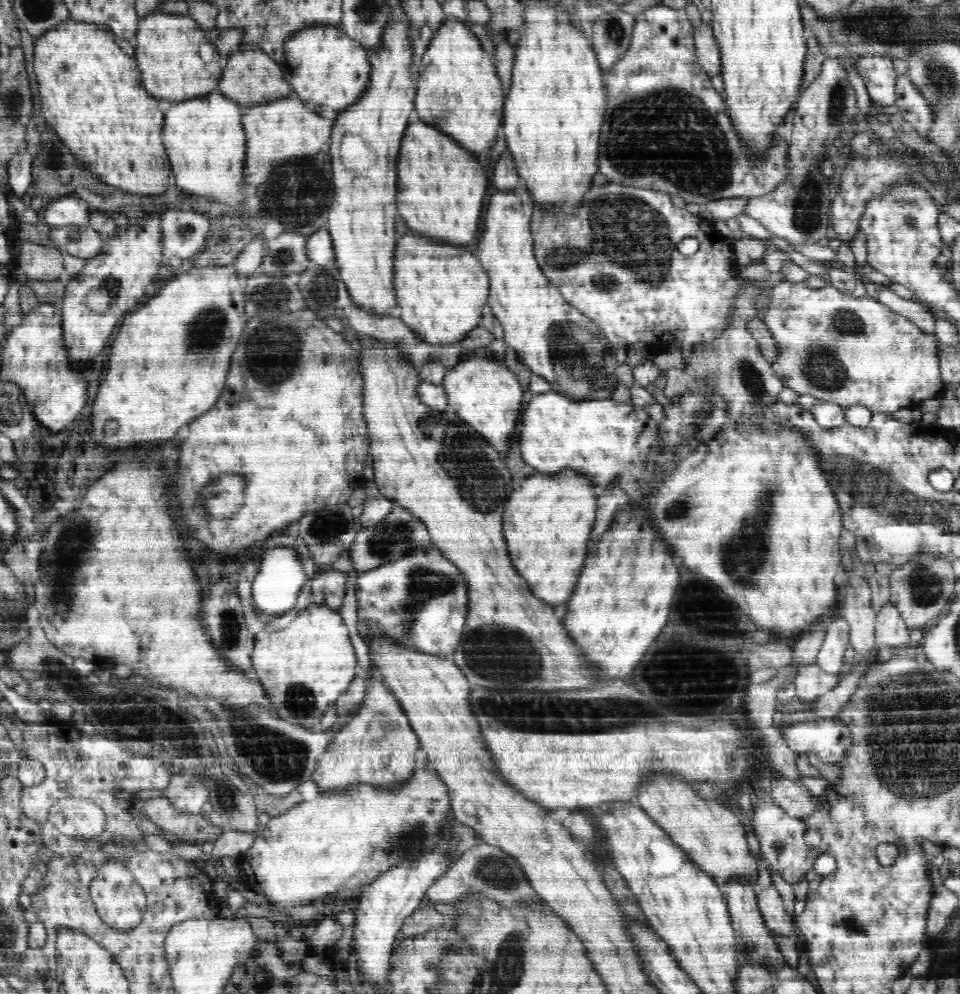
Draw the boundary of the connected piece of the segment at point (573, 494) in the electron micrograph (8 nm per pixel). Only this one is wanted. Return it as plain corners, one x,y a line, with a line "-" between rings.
568,469
550,476
534,474
510,494
502,518
508,556
538,600
555,606
570,598
586,560
596,504
594,485
588,484
578,472
570,474

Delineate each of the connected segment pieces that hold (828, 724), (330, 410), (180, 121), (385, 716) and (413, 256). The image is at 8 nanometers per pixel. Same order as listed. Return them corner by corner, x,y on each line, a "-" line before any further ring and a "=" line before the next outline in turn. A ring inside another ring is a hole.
831,719
798,720
782,732
787,748
798,756
815,752
824,763
837,764
852,747
852,733
844,723
=
309,307
302,308
298,312
289,312
271,317
253,316
248,319
244,336
240,338
240,344
238,344
236,352
234,352
234,358
232,358
232,366
230,366
230,372
228,372
228,378
226,378
224,392
220,394
220,398
218,398
218,402
212,410
208,410
206,414
202,414
202,418
196,418
190,424
188,438
182,442
182,448
180,448
180,472
182,474
178,476
176,496
180,496
178,502
180,502
180,508
182,508
184,522
192,528
194,538
202,540
210,550
214,550
218,554
226,554
226,556
236,554
236,552
244,550
246,546
250,546
252,542
270,536
270,532
274,532
278,528
284,528
290,522
300,520
306,513
312,513
323,506
336,506
346,503
356,488
366,486
367,478
363,473
364,462
366,462
366,456
370,454
371,443
367,440
366,419
364,419
362,412
362,370
358,368
358,353
350,345
351,343
346,340
342,333
335,332
324,322
319,313
-
210,478
218,478
218,482
214,479
214,485
217,485
214,496
211,494
200,495
202,501
200,502
198,492
200,492
200,488
204,488
208,484
=
218,90
188,101
171,103
164,118
162,140
172,164
178,188
218,200
221,204
238,204
242,196
242,178
246,184
246,135
241,118
244,108
=
374,676
368,678
368,694
358,716
340,732
318,759
311,780
322,790
346,790
359,785
394,788
404,785
414,770
414,752
418,750
417,734
409,725
409,718
391,695
389,687
=
406,232
398,237
393,258
393,283
400,307
400,318
428,344
460,342
468,332
480,326
482,308
489,292
489,276
472,248
430,242

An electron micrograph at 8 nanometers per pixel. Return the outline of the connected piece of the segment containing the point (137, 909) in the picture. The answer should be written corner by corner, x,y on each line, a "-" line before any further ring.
106,862
97,872
94,888
90,890
97,915
104,924
116,930
132,930
140,924
144,912
146,912
146,895
142,887
138,885
132,871
126,868
124,863

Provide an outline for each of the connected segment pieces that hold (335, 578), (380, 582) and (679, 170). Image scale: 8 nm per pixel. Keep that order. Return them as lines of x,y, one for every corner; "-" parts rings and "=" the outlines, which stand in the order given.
331,570
312,578
312,596
316,604
338,611
346,596
346,573
=
436,546
415,547
402,558
384,562
372,570
358,572
356,579
358,621
366,630
366,641
376,636
388,637
396,646
406,646
431,657
452,657
462,638
467,618
466,577
=
656,4
635,15
631,43
626,54
621,56
618,62
612,65
612,68
603,73
603,81
606,92
608,92
608,112
606,112
604,126
602,126
602,142
600,142
600,152
598,152
598,162
600,162
598,172
604,174
610,182
616,182
622,186
650,188
650,190
656,190
656,192
666,192
666,194
680,196
680,198
684,198
684,201
690,202
690,204
698,204
701,207
708,202
722,200
722,198
760,197
775,192
778,186
789,178
789,141
787,135
778,135
777,141
769,146
769,149
765,152
765,157
762,157
760,161
750,161
746,148
742,144
742,137
738,137
738,133
734,132
734,127
732,127
730,117
726,112
726,101
712,87
710,77
698,64
696,51
694,50
694,28
684,9
672,9
663,4

